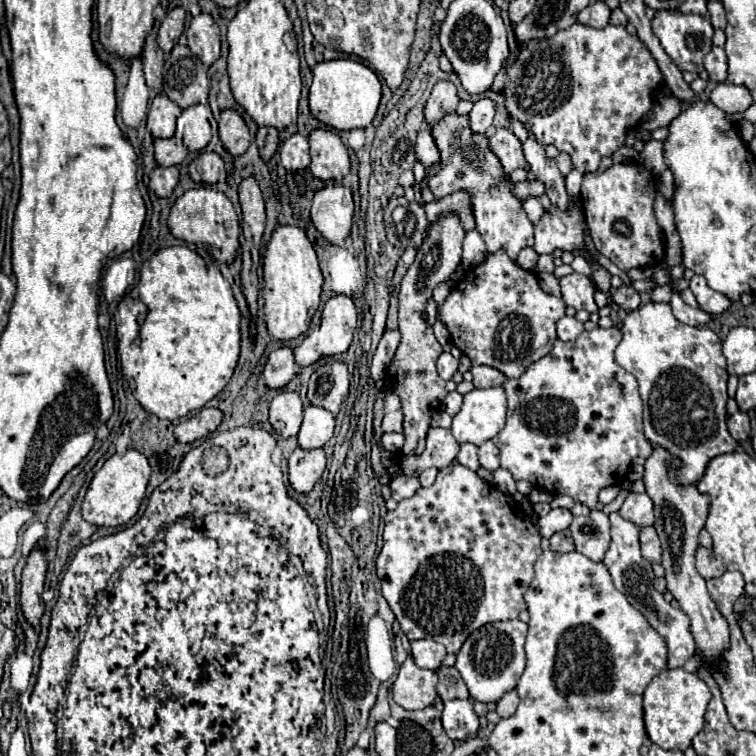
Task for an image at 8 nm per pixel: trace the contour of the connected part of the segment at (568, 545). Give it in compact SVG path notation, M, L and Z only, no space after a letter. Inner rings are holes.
M570 530L556 532L556 536L550 538L550 550L554 550L554 552L572 552L574 550L574 540L570 536Z

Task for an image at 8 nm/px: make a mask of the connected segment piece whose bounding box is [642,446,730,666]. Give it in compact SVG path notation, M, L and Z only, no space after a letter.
M654 446L652 454L646 458L644 464L644 484L646 484L646 494L654 502L654 528L662 540L662 566L666 570L666 582L668 590L672 596L678 600L680 608L690 616L692 620L692 634L696 640L696 648L702 652L702 656L712 662L722 666L720 654L728 648L730 644L730 630L728 622L724 616L718 612L714 600L708 596L706 590L706 580L698 574L694 566L694 554L698 548L698 534L704 528L706 516L708 516L708 506L710 506L710 496L698 492L694 484L674 484L668 476L668 466L680 468L680 460L676 460L670 452L664 452L664 448Z

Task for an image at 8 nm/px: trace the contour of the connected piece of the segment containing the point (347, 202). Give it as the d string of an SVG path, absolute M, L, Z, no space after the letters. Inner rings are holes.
M328 182L312 200L312 224L330 244L342 244L350 234L354 202L350 188Z

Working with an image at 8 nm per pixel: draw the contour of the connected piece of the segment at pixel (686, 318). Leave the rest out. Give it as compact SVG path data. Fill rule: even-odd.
M678 292L672 294L670 306L672 306L674 316L676 316L680 322L688 324L688 326L704 326L704 324L708 324L708 322L712 320L712 316L710 316L708 312L704 312L704 310L700 310L700 308L690 308L688 304L684 304L684 300L680 298Z

